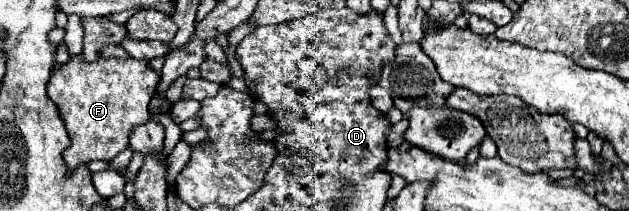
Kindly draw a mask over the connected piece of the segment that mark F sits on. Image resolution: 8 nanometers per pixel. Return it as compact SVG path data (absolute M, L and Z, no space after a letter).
M82 54L70 56L48 82L48 96L58 106L72 140L64 150L64 160L70 170L88 160L112 160L128 146L128 136L134 126L148 120L148 104L156 92L160 74L146 60L134 58L98 58L86 62Z

